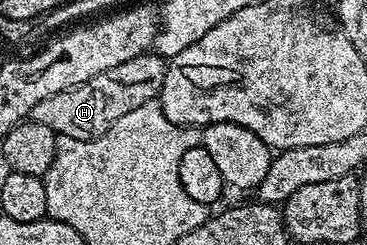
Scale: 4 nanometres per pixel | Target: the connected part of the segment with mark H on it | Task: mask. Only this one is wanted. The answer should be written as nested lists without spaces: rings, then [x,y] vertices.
[[[154,52],[133,56],[133,60],[125,60],[125,64],[109,68],[109,72],[93,76],[93,80],[85,80],[65,92],[57,92],[57,96],[41,100],[31,110],[30,119],[52,128],[57,136],[70,136],[85,141],[95,139],[107,132],[126,113],[160,97],[167,65],[168,63]]]

